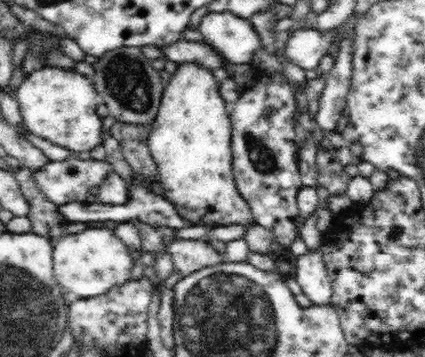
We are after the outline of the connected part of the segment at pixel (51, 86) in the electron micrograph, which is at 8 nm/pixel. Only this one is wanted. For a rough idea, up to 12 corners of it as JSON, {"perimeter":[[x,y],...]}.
{"perimeter":[[45,65],[16,90],[23,125],[70,152],[103,145],[91,79]]}

